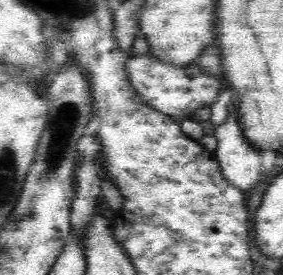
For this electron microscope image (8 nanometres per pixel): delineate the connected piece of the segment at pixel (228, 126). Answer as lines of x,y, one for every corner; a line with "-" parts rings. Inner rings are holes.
233,102
229,111
230,115
226,121
214,130
217,139
215,161
218,162
222,177
226,178
230,185
244,191
260,181
264,155
251,149
243,139
242,133
239,133
238,121
233,117
238,111
235,111

